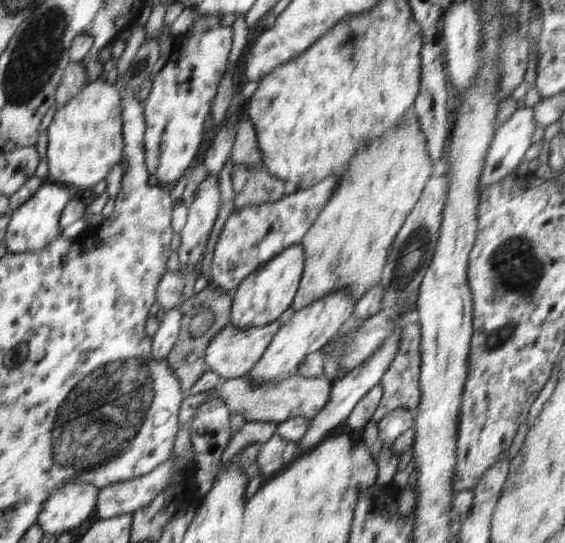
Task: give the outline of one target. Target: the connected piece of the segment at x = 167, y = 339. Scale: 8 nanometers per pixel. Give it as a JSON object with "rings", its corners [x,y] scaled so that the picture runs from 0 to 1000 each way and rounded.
{"rings":[[[315,567],[296,571],[283,591],[278,611],[265,621],[269,626],[267,652],[271,659],[294,659],[310,637],[319,613],[319,589],[322,578]]]}

